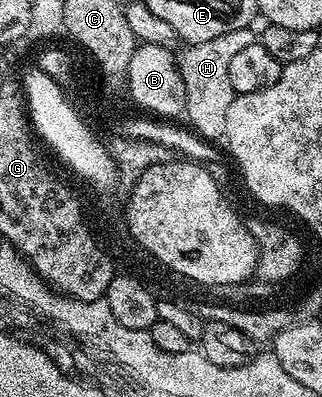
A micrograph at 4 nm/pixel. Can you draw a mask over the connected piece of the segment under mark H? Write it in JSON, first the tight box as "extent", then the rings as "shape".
{"extent":[178,27,258,142],"shape":[[[251,27],[230,30],[230,34],[218,34],[210,42],[188,44],[185,52],[178,56],[182,82],[185,84],[184,112],[193,129],[209,142],[223,141],[226,137],[226,114],[230,114],[233,98],[230,86],[230,62],[238,50],[257,43],[258,36]]]}

